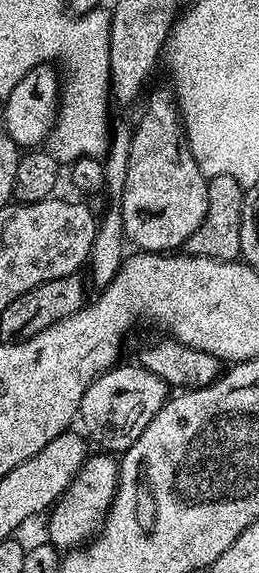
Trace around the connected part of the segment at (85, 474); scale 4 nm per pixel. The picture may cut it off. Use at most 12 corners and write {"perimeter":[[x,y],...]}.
{"perimeter":[[87,456],[49,510],[49,544],[77,549],[102,528],[119,462]]}

